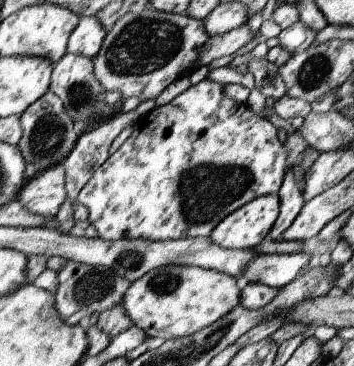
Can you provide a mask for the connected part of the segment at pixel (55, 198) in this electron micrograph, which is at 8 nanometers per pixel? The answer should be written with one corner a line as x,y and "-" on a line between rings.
63,164
49,167
34,179
26,181
16,200
27,212
45,217
56,217
67,200

